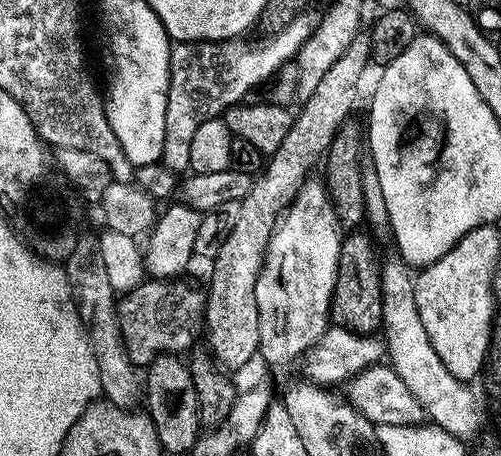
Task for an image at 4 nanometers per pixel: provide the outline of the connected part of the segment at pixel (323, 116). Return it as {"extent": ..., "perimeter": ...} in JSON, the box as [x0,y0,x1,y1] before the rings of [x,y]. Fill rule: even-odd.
{"extent":[205,30,371,374],"perimeter":[[[360,30],[353,38],[353,42],[349,42],[345,54],[341,54],[341,58],[337,58],[337,62],[333,62],[333,67],[321,77],[317,90],[313,90],[313,94],[306,96],[298,105],[299,112],[297,108],[291,121],[289,134],[285,134],[281,146],[277,146],[277,150],[266,161],[263,171],[254,177],[249,194],[245,194],[245,198],[239,201],[237,222],[233,225],[229,238],[225,238],[225,246],[221,246],[221,250],[215,255],[210,265],[210,268],[212,267],[211,288],[206,289],[205,340],[207,336],[207,344],[211,347],[209,352],[215,363],[228,373],[235,374],[238,368],[243,368],[251,359],[256,359],[259,350],[259,315],[257,314],[255,287],[257,278],[261,274],[269,238],[273,234],[275,223],[279,221],[283,209],[291,205],[292,198],[298,194],[301,186],[314,173],[311,171],[314,170],[315,163],[318,160],[320,163],[324,159],[327,147],[333,142],[337,130],[341,130],[345,121],[352,119],[354,112],[351,111],[354,110],[355,103],[359,100],[359,83],[362,82],[363,75],[367,72],[370,60],[371,33],[367,30]]]}

